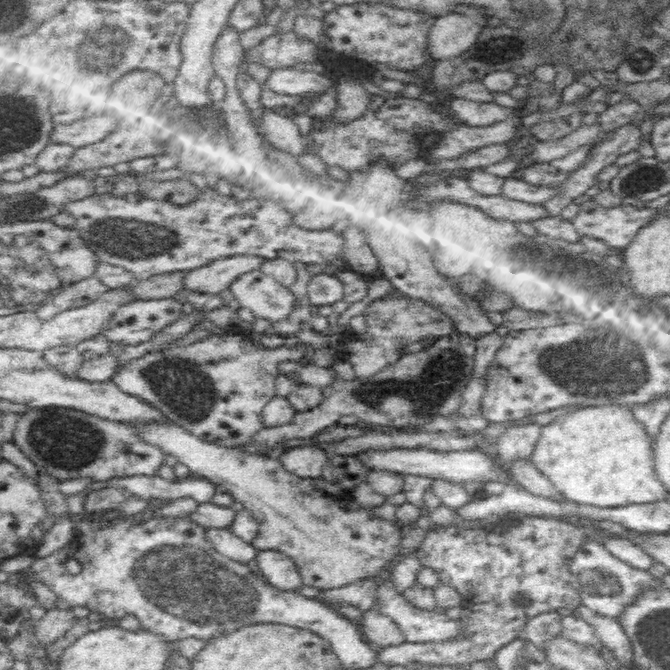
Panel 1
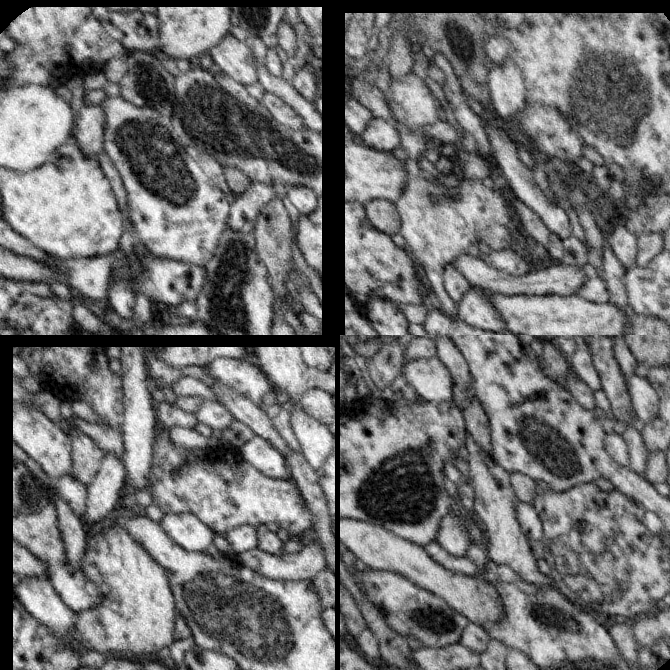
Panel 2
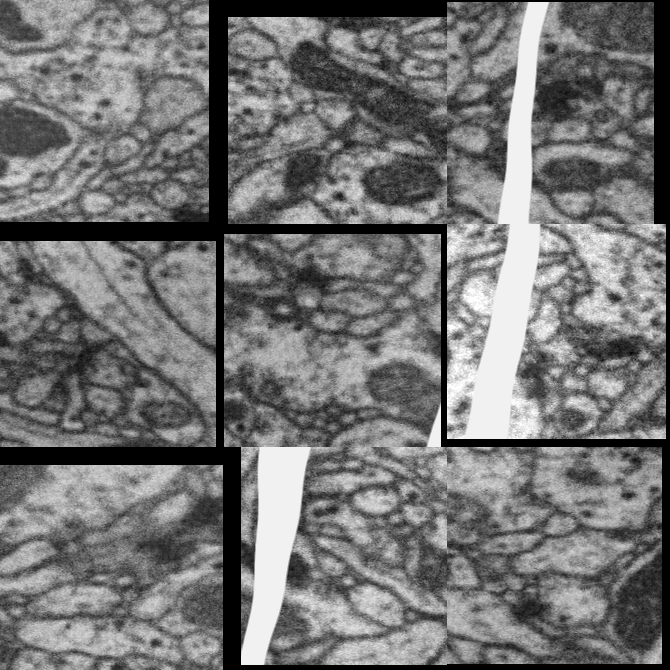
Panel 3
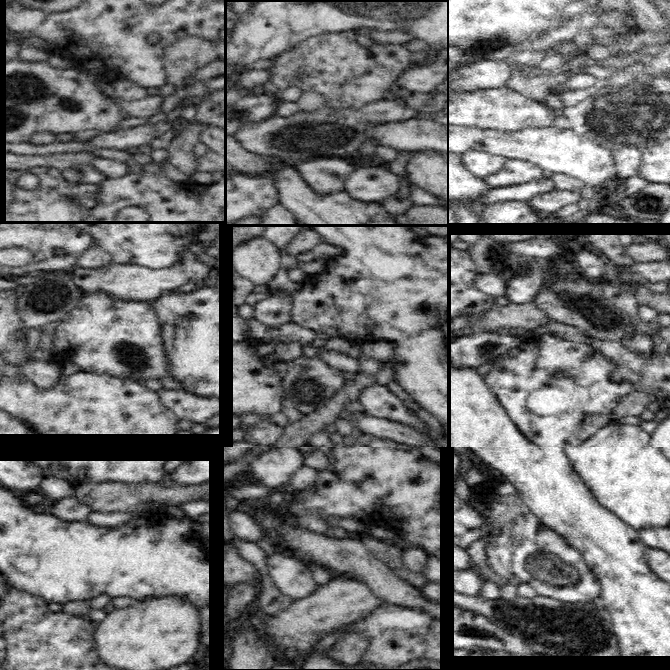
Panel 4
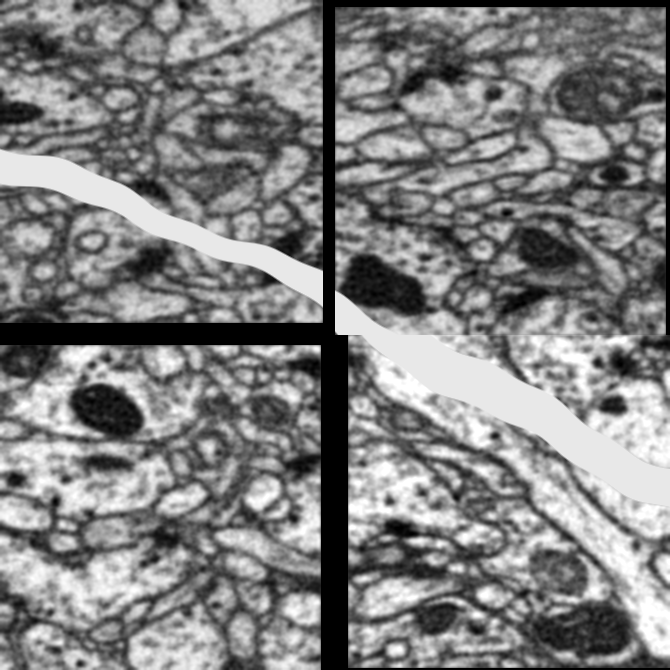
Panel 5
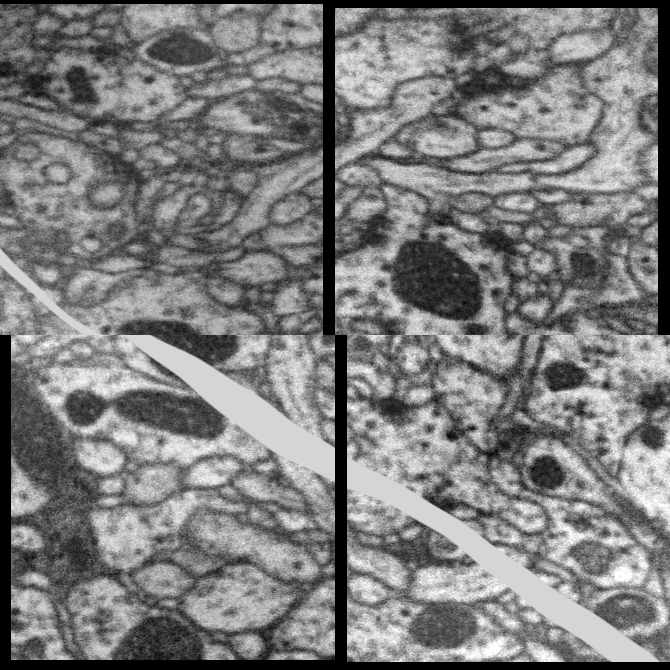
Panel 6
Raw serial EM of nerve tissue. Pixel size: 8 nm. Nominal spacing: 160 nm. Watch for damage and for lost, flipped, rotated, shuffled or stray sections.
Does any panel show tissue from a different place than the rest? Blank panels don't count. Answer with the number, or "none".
none

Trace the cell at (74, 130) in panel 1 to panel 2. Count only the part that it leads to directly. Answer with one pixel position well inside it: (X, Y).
(644, 401)

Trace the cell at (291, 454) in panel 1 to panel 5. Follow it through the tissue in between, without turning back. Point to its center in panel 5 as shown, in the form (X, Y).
(260, 495)

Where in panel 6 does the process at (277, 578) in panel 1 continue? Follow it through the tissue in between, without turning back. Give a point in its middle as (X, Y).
(364, 589)

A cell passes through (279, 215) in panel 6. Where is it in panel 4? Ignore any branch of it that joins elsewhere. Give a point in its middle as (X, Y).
(258, 260)

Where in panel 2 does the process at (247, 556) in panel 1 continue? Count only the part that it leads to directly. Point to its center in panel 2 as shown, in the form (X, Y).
(304, 563)

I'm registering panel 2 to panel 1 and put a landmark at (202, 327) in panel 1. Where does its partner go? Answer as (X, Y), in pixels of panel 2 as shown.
(431, 439)

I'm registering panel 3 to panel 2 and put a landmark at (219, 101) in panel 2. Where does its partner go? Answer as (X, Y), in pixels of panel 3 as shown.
(419, 97)

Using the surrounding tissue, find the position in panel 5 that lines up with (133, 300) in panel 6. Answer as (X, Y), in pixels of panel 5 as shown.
(65, 363)

